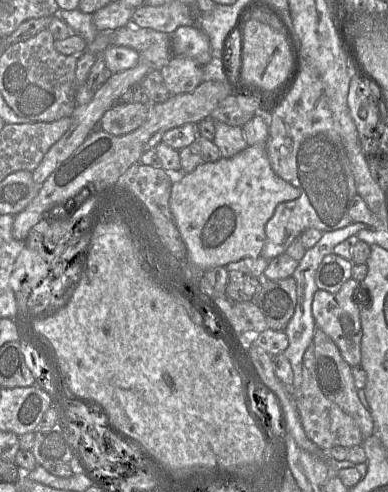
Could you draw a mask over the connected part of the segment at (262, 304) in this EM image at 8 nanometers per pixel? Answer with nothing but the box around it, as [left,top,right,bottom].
[253,277,297,331]

